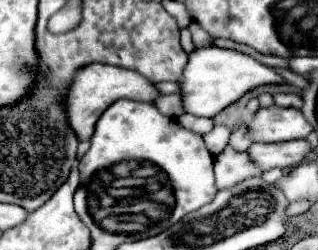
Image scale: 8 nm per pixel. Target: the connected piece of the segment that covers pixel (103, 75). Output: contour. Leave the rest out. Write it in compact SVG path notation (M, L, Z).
M90 64L86 68L80 68L70 92L66 96L66 108L68 108L68 120L70 126L74 128L78 140L88 140L94 134L94 126L98 122L98 118L102 116L102 112L114 104L120 98L128 98L128 100L142 100L142 102L154 102L160 96L160 92L156 90L154 82L150 82L148 78L140 76L134 70L126 70L126 68L118 68L118 66L108 66L108 64Z

